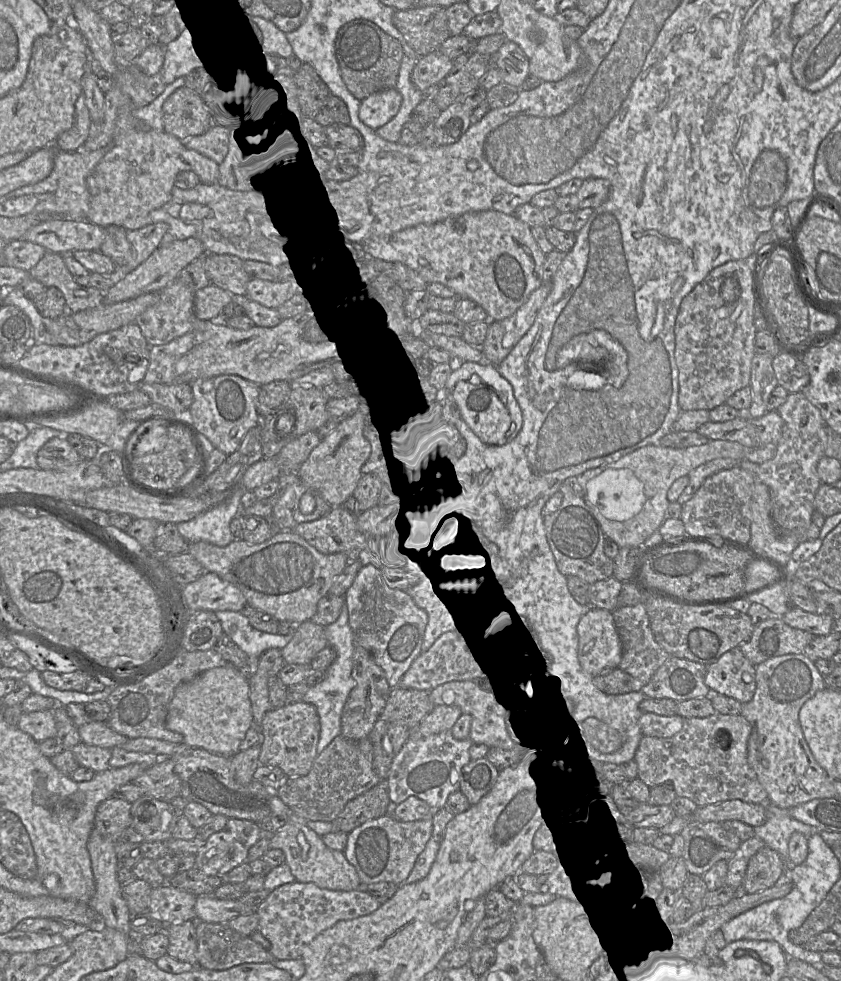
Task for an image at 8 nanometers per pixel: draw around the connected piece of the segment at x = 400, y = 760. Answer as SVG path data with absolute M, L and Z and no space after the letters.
M416 730L395 755L389 775L386 779L390 801L400 804L410 796L426 801L433 810L447 804L451 793L460 790L462 770L472 759L470 738L456 739L451 730L423 736Z

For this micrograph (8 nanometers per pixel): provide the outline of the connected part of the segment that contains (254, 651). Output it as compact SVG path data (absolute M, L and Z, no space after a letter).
M216 611L223 632L249 655L259 657L270 648L282 649L292 639L292 634L267 633L255 629L249 620L241 613L235 611Z

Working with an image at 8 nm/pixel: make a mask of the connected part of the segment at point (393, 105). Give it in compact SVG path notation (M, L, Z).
M396 88L374 93L361 101L360 120L372 130L389 122L399 111L402 96Z

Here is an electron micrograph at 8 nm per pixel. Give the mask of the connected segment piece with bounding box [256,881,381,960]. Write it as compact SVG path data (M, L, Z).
M292 882L283 884L258 906L258 930L270 942L274 959L301 959L304 948L322 931L341 920L350 920L375 911L381 902L373 895L359 891L330 890L314 883Z

